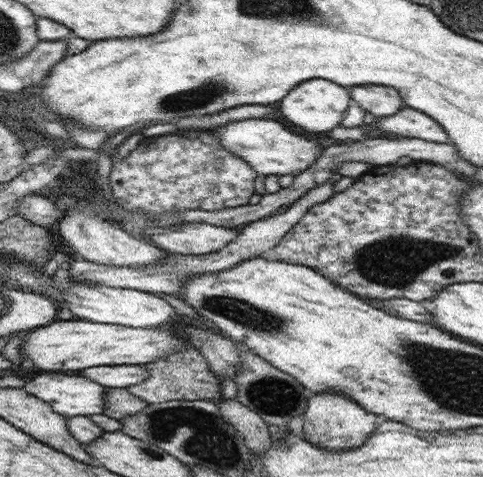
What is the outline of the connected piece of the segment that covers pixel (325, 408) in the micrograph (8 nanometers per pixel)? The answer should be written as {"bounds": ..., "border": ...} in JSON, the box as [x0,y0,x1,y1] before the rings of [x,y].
{"bounds":[303,390,376,452],"border":[[[330,390],[330,392],[314,393],[308,399],[303,425],[304,436],[310,444],[314,446],[320,444],[318,448],[334,452],[360,448],[358,444],[364,444],[374,430],[376,430],[376,416],[368,414],[358,402],[354,402],[344,394]]]}

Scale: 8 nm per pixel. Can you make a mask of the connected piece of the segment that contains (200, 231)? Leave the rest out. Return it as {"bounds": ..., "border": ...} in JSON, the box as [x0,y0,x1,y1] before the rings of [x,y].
{"bounds":[150,222,239,254],"border":[[[207,222],[184,224],[177,230],[150,235],[158,248],[176,254],[210,254],[226,248],[238,238],[239,229]]]}

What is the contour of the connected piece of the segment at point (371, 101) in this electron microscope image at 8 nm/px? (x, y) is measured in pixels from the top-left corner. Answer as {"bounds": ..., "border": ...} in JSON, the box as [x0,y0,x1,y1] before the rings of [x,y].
{"bounds":[349,85,404,117],"border":[[[356,85],[350,86],[349,92],[351,99],[376,117],[392,116],[404,107],[400,94],[391,86]]]}

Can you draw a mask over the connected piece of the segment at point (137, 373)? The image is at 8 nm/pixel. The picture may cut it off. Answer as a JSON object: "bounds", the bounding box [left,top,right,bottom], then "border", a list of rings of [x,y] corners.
{"bounds":[80,364,148,388],"border":[[[119,364],[110,366],[90,366],[80,370],[80,374],[110,388],[127,388],[138,385],[148,378],[148,367],[139,364]]]}

